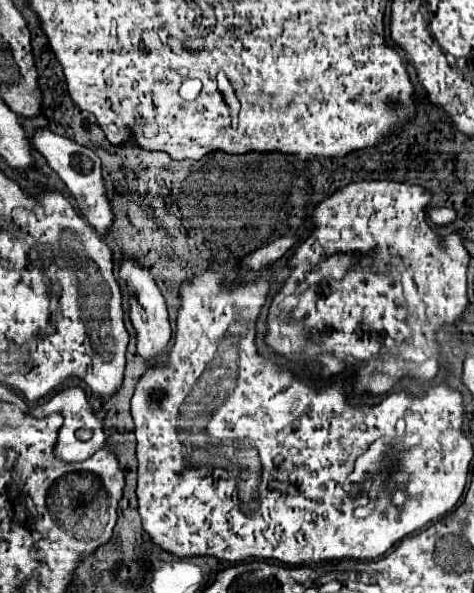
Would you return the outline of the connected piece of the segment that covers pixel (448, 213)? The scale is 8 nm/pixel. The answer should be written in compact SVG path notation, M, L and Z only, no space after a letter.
M435 206L435 208L427 208L427 214L431 218L433 224L437 226L447 226L451 222L455 222L457 218L457 210L451 206Z

